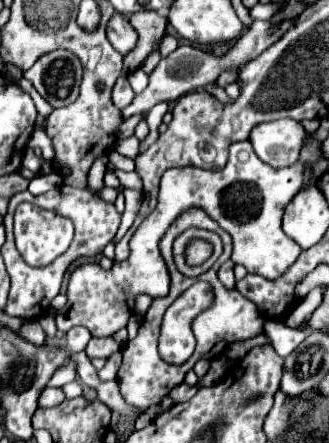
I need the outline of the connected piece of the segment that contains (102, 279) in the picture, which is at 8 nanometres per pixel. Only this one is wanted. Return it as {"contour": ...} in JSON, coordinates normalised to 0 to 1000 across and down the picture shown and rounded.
{"contour":[[[760,316],[711,321],[699,330],[699,357],[693,357],[693,370],[681,375],[681,384],[644,388],[644,384],[584,379],[584,375],[505,384],[486,406],[480,460],[474,460],[468,479],[456,488],[444,488],[444,497],[419,510],[419,519],[407,524],[407,533],[395,542],[395,582],[377,591],[347,591],[340,609],[316,609],[298,596],[249,596],[243,605],[231,605],[219,614],[213,637],[207,637],[207,686],[188,700],[176,700],[176,709],[170,709],[176,745],[207,749],[219,736],[261,736],[286,758],[340,758],[365,740],[383,740],[389,718],[407,709],[407,673],[419,664],[438,659],[438,664],[456,664],[462,673],[505,668],[517,655],[517,619],[486,578],[480,542],[498,533],[498,524],[529,501],[541,479],[559,479],[578,465],[620,470],[626,483],[638,492],[650,492],[705,533],[705,542],[711,542],[705,591],[711,596],[736,596],[760,619],[784,619],[809,632],[839,632],[845,623],[863,623],[869,605],[881,605],[881,596],[894,596],[894,587],[918,569],[912,555],[894,542],[881,542],[857,519],[863,470],[918,424],[918,388],[924,388],[924,375],[912,366],[900,366],[894,375],[875,375],[875,379],[827,379],[827,375],[802,370],[796,361],[784,361]]]}

